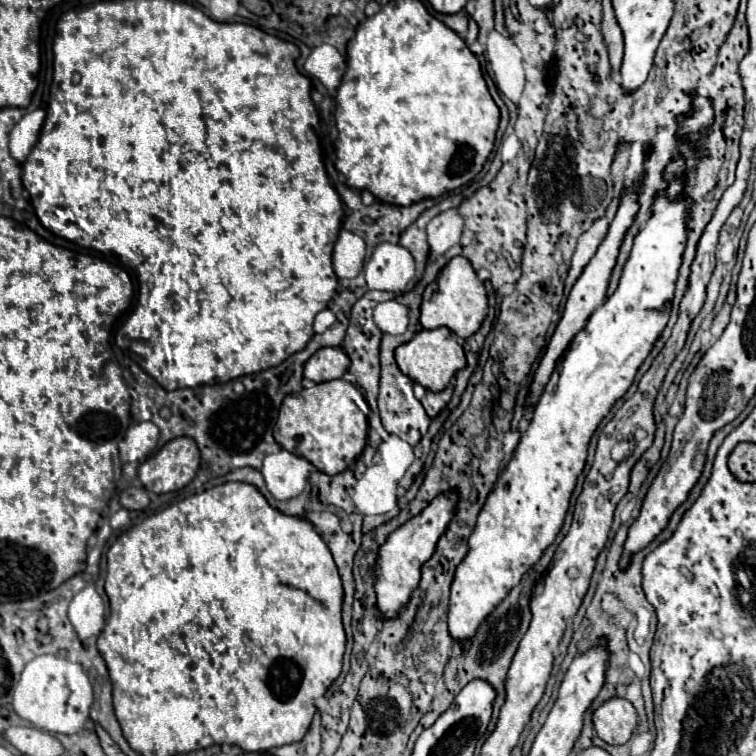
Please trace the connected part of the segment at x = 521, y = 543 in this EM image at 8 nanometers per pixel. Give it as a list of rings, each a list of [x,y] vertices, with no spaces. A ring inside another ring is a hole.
[[[682,159],[672,161],[666,167],[664,177],[668,179],[668,189],[656,197],[652,205],[652,217],[648,223],[640,229],[640,233],[634,239],[636,249],[636,275],[624,273],[620,279],[618,289],[594,311],[586,327],[572,339],[568,349],[558,359],[554,373],[550,375],[548,385],[544,387],[544,393],[540,395],[540,401],[534,409],[532,421],[528,429],[522,433],[522,439],[506,465],[506,471],[496,483],[496,489],[488,497],[488,503],[478,515],[478,523],[474,533],[468,539],[468,555],[456,569],[456,577],[452,583],[452,595],[450,595],[450,611],[448,611],[448,629],[450,635],[466,643],[474,633],[476,627],[486,619],[488,613],[508,595],[508,591],[520,583],[522,575],[540,559],[544,549],[556,539],[560,533],[560,527],[564,523],[568,503],[576,485],[578,475],[582,473],[586,465],[588,455],[588,443],[600,425],[600,421],[608,415],[610,407],[628,391],[632,385],[638,367],[648,357],[654,341],[660,337],[660,331],[668,323],[668,303],[672,299],[674,281],[678,275],[680,259],[684,253],[684,239],[686,239],[686,221],[688,221],[688,209],[690,201],[674,203],[672,197],[678,195],[678,191],[684,187],[684,163]]]

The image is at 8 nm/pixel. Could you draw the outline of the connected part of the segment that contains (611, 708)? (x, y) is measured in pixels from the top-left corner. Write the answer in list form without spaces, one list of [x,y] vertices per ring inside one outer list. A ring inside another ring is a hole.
[[[612,697],[594,711],[592,723],[596,735],[602,741],[610,745],[622,745],[632,737],[636,725],[636,709],[630,701]]]

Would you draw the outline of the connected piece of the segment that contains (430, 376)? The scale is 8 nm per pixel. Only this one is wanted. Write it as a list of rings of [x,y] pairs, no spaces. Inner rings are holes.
[[[438,327],[432,331],[418,331],[408,343],[402,343],[396,349],[396,363],[404,375],[408,375],[412,381],[420,383],[428,391],[444,391],[454,377],[454,373],[462,367],[466,367],[466,357],[462,351],[462,345],[458,343],[458,337],[448,327]]]

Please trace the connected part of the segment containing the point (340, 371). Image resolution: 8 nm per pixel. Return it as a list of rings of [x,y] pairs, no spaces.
[[[322,347],[306,361],[304,377],[314,383],[332,381],[332,379],[340,379],[348,367],[350,367],[350,359],[348,355],[344,355],[342,349]]]

